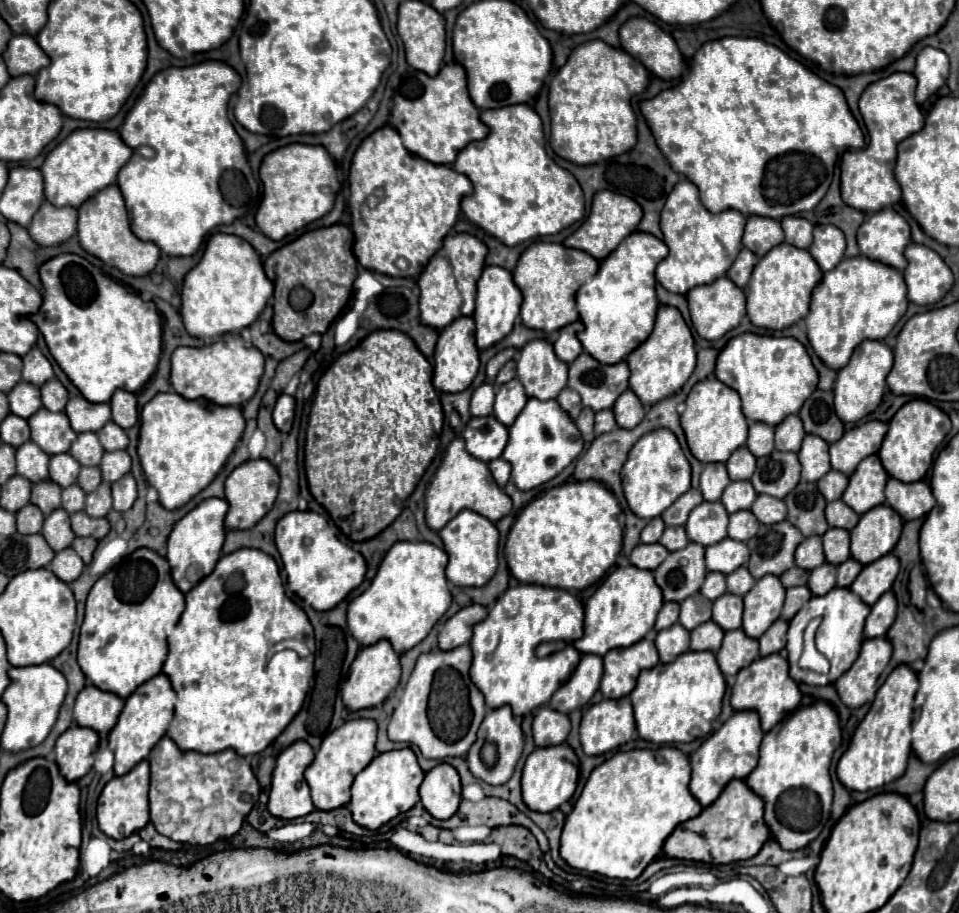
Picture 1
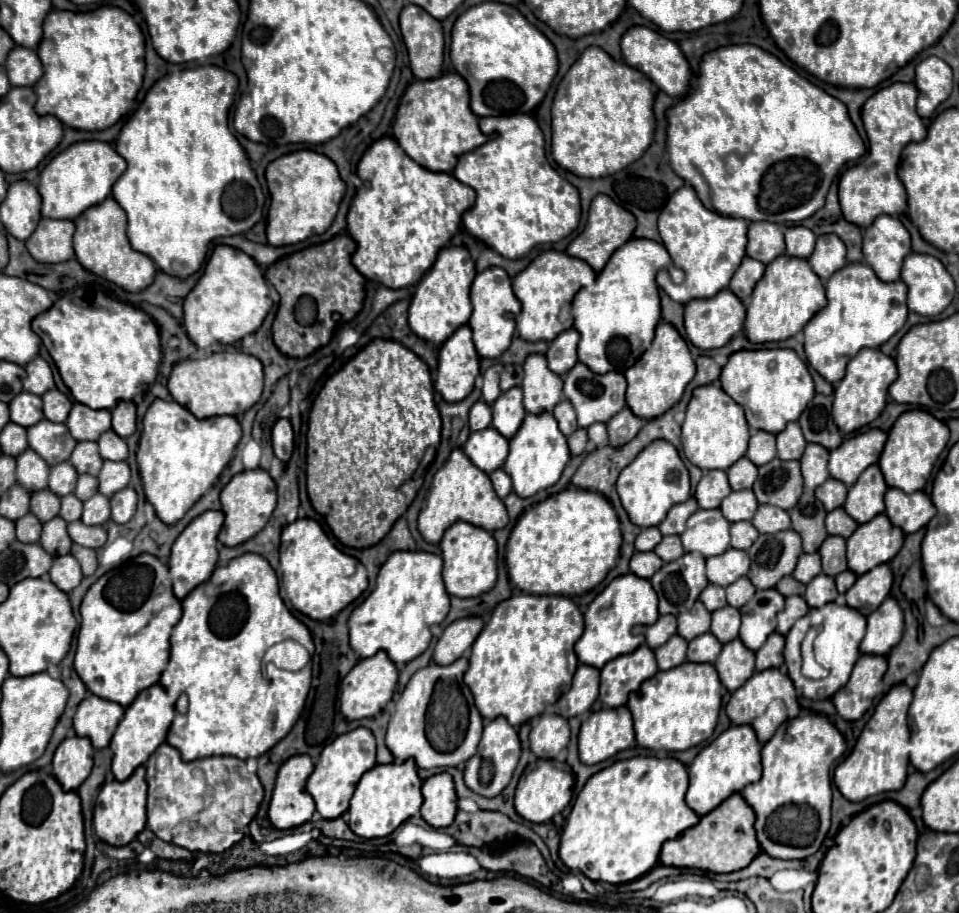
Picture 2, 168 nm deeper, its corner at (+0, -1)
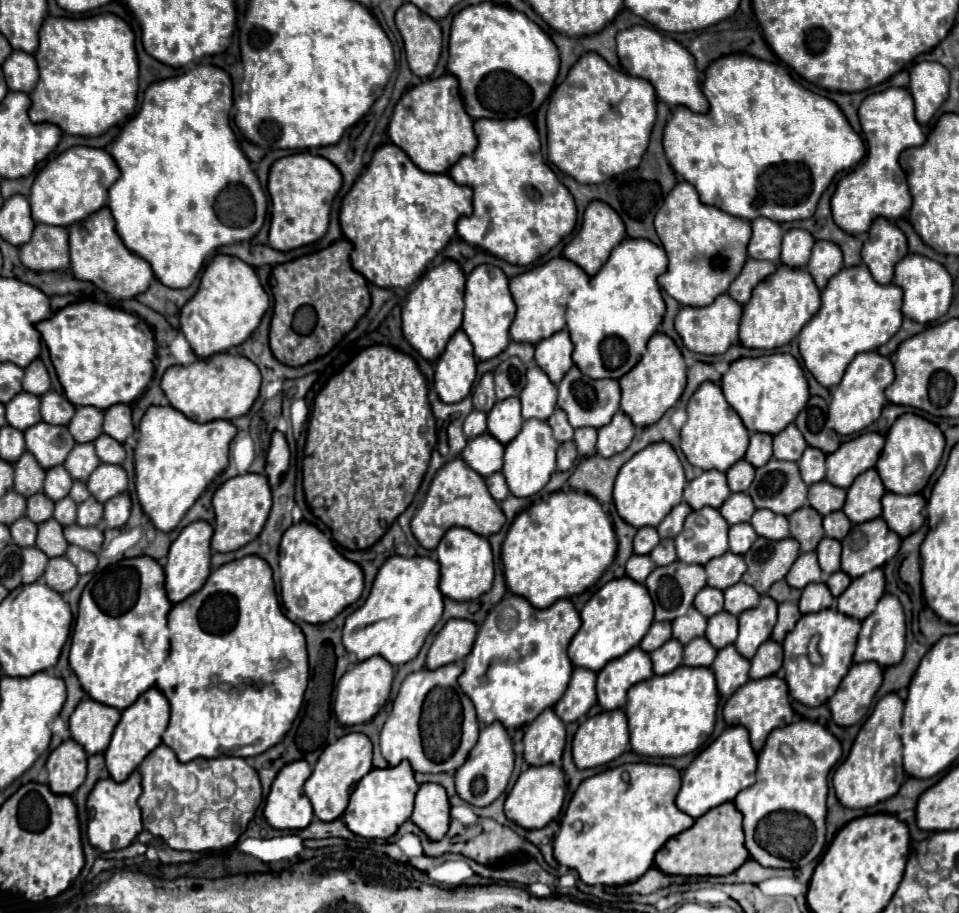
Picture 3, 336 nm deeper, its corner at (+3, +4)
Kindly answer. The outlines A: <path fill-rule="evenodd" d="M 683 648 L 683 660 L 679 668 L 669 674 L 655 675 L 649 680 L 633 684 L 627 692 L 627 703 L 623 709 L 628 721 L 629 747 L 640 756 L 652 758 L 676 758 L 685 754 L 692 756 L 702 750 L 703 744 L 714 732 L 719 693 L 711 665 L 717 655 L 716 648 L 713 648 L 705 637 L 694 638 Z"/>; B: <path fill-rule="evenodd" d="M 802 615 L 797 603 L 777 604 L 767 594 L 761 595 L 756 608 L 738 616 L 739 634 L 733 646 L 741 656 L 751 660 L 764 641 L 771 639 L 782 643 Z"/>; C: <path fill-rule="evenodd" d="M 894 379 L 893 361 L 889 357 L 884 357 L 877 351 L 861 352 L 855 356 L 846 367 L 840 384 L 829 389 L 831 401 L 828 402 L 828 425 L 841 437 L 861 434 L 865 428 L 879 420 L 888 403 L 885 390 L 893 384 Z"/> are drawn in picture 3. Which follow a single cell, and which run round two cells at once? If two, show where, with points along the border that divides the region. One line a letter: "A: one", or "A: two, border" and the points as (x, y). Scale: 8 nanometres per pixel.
A: two, border (682, 665), (696, 667), (710, 668)
B: two, border (779, 604), (776, 610), (776, 620), (771, 630), (771, 638)
C: one

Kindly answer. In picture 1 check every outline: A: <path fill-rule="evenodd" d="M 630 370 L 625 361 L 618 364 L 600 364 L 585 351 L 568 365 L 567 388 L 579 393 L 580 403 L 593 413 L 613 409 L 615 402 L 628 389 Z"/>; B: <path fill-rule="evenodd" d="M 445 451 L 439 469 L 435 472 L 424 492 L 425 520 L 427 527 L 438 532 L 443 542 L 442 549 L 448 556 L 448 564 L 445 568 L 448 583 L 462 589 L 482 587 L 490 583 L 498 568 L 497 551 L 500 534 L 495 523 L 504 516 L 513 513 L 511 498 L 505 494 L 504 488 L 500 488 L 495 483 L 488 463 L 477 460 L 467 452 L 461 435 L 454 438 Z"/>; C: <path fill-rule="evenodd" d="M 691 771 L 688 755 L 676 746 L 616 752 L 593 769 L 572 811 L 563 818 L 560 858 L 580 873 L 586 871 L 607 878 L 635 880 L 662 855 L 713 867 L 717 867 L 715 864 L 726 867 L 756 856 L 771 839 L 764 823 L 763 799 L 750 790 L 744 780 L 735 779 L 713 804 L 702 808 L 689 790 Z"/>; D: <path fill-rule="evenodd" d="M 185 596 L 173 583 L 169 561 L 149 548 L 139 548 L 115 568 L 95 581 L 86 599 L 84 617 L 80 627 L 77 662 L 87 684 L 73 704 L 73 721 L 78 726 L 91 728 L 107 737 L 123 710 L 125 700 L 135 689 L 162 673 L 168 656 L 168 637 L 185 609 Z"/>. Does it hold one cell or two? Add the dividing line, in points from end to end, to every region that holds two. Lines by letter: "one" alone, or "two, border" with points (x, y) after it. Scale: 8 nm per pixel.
A: one
B: two, border (494, 523), (476, 511), (463, 509), (438, 533)
C: two, border (703, 808), (695, 817), (681, 822), (668, 835), (662, 843), (662, 854)
D: two, border (87, 684), (95, 685), (104, 691), (111, 691), (124, 701)

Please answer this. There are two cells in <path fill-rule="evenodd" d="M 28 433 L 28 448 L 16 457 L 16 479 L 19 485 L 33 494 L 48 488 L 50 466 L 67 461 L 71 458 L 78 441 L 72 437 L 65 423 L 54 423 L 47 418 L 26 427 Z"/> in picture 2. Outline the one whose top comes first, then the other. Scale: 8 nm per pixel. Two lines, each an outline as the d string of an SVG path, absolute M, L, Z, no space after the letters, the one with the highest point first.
M44 418L26 429L28 448L36 451L50 466L70 459L78 443L64 422L54 423Z
M27 448L16 457L16 479L33 494L48 488L50 465L36 451Z

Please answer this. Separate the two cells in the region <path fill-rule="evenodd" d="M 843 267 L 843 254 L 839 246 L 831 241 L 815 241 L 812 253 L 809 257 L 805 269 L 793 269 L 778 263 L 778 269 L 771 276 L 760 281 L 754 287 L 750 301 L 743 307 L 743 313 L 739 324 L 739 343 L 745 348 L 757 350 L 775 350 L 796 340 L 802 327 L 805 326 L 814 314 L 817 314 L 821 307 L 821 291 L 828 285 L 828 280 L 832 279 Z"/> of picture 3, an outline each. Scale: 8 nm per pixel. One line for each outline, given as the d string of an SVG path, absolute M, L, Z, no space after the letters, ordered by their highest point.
M815 241L805 269L812 276L820 291L824 291L824 288L828 285L828 280L831 280L832 276L840 272L842 267L843 254L839 246L831 241Z
M778 263L778 269L771 276L760 281L754 287L750 301L743 307L743 313L739 324L739 343L745 348L757 350L775 350L796 340L802 327L805 326L821 307L821 291L816 287L814 279L806 269L793 269Z

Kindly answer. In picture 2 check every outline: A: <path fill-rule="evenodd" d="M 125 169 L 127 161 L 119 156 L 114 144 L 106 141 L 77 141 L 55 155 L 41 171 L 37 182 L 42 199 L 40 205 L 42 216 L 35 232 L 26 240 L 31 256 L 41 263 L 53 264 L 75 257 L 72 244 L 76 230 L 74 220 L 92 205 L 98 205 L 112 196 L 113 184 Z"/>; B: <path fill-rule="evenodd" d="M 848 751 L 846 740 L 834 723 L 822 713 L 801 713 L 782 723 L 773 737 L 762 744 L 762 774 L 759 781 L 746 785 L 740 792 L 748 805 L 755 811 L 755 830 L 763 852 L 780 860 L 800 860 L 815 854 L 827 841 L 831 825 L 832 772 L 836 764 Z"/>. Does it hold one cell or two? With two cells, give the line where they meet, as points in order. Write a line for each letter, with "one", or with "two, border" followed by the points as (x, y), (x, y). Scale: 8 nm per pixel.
A: two, border (41, 216), (66, 218), (73, 221)
B: one

